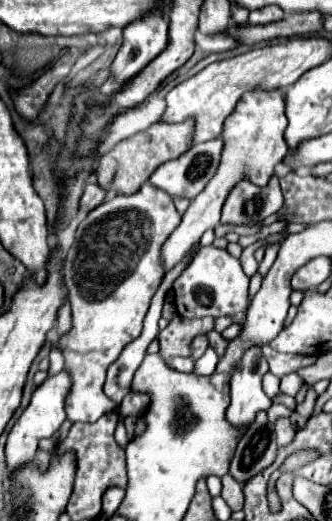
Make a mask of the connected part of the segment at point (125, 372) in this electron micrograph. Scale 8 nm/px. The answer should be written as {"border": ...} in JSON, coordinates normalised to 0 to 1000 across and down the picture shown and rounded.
{"border":[[[587,468],[551,503],[539,503],[527,514],[515,514],[491,541],[479,545],[467,568],[455,572],[455,583],[449,583],[449,595],[443,595],[443,607],[437,607],[437,626],[431,626],[431,637],[413,653],[401,653],[370,676],[364,683],[328,702],[322,710],[322,729],[316,729],[316,756],[346,768],[346,772],[364,772],[389,752],[395,752],[395,729],[401,729],[401,718],[407,710],[419,706],[431,683],[437,683],[437,672],[443,664],[467,653],[479,630],[473,630],[473,614],[485,610],[485,591],[491,591],[491,580],[497,580],[497,568],[503,560],[515,557],[527,534],[569,511],[569,499],[581,491],[581,484],[593,480],[599,468]]]}

